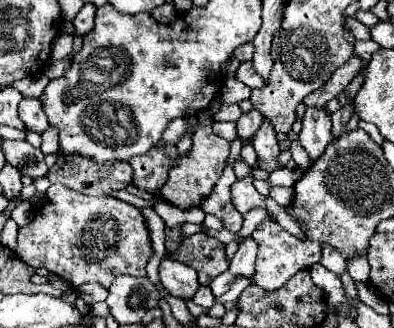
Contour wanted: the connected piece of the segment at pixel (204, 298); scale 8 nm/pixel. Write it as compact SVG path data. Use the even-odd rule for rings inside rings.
M201 285L201 287L199 287L199 291L195 293L193 301L195 301L197 305L203 305L203 307L207 307L207 309L209 309L209 307L215 303L215 295L211 293L211 287Z

